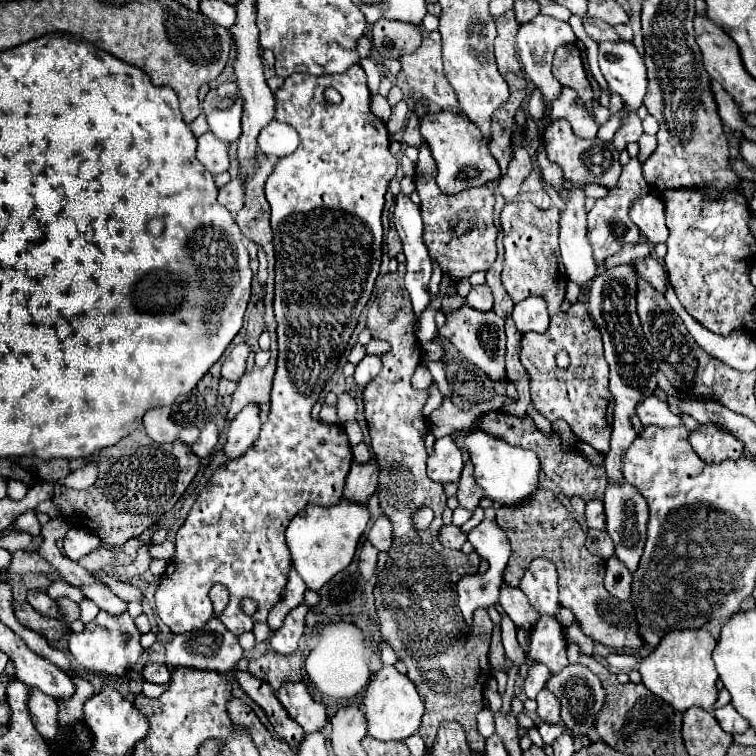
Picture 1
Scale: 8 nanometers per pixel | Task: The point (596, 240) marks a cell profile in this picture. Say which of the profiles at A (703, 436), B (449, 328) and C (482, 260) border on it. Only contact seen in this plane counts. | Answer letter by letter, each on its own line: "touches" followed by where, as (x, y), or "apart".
A: apart
B: apart
C: apart

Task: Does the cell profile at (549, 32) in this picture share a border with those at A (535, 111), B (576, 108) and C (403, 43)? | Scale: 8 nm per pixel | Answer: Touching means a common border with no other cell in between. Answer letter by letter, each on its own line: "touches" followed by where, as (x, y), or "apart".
A: touches (542, 101)
B: touches (554, 100)
C: apart

